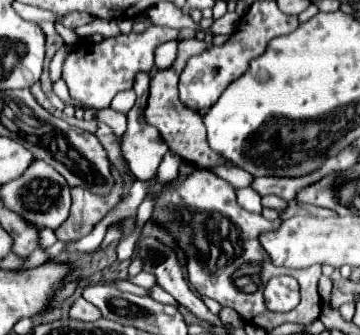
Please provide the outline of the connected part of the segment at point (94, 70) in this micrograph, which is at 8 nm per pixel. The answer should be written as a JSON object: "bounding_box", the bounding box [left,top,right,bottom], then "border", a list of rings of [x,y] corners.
{"bounding_box":[63,27,179,111],"border":[[[151,27],[143,33],[129,33],[129,35],[117,35],[117,37],[105,37],[99,43],[87,41],[79,47],[75,47],[69,57],[63,63],[63,81],[69,87],[71,101],[81,105],[83,111],[89,109],[103,109],[109,107],[111,99],[133,87],[133,75],[145,67],[149,71],[153,67],[153,53],[155,47],[163,41],[177,39],[179,31],[169,27]]]}

